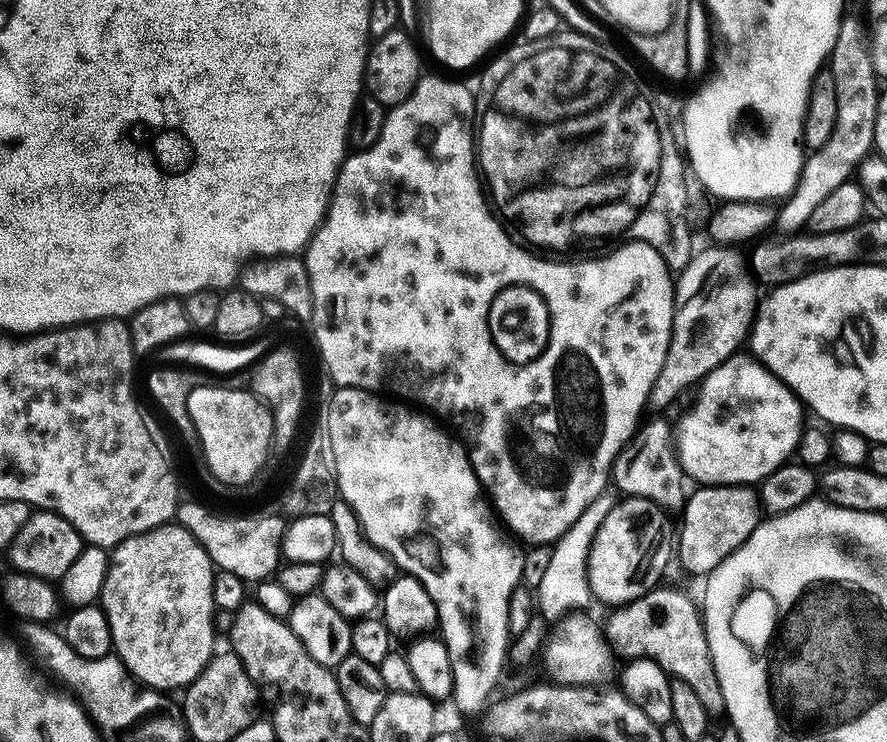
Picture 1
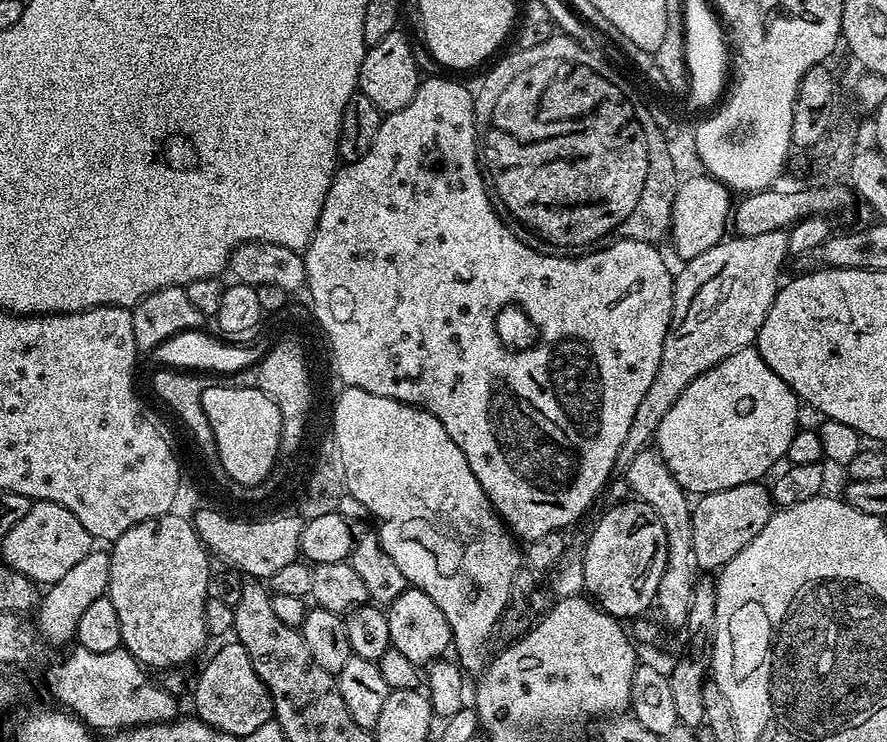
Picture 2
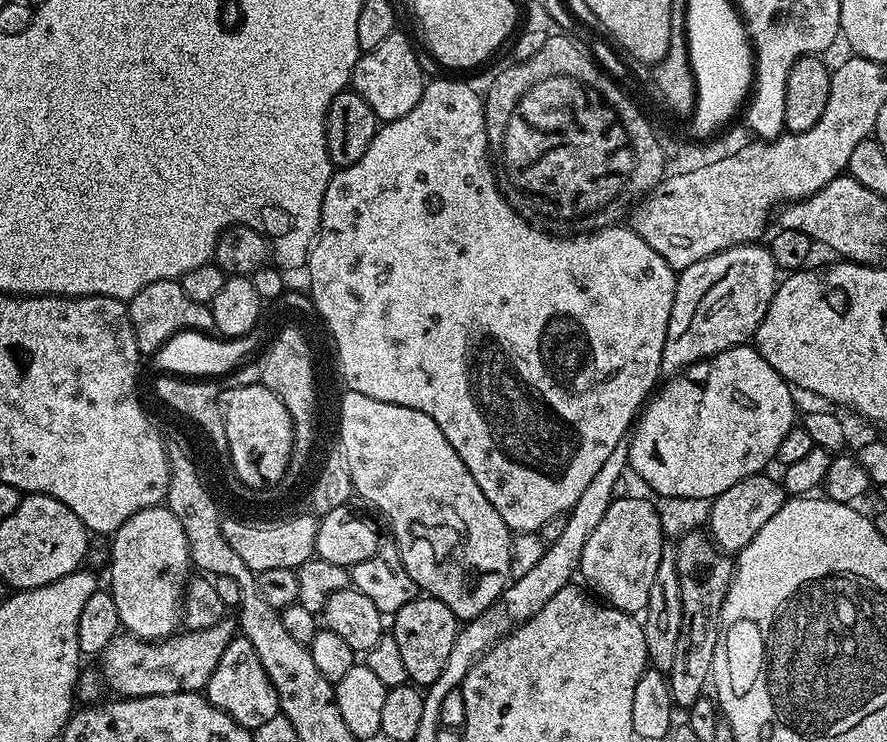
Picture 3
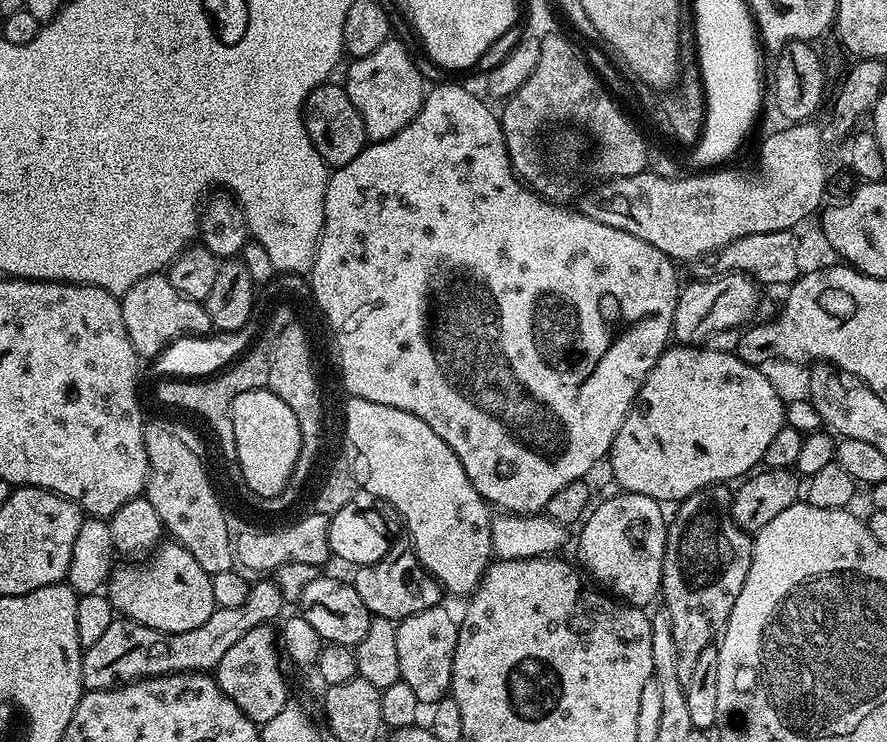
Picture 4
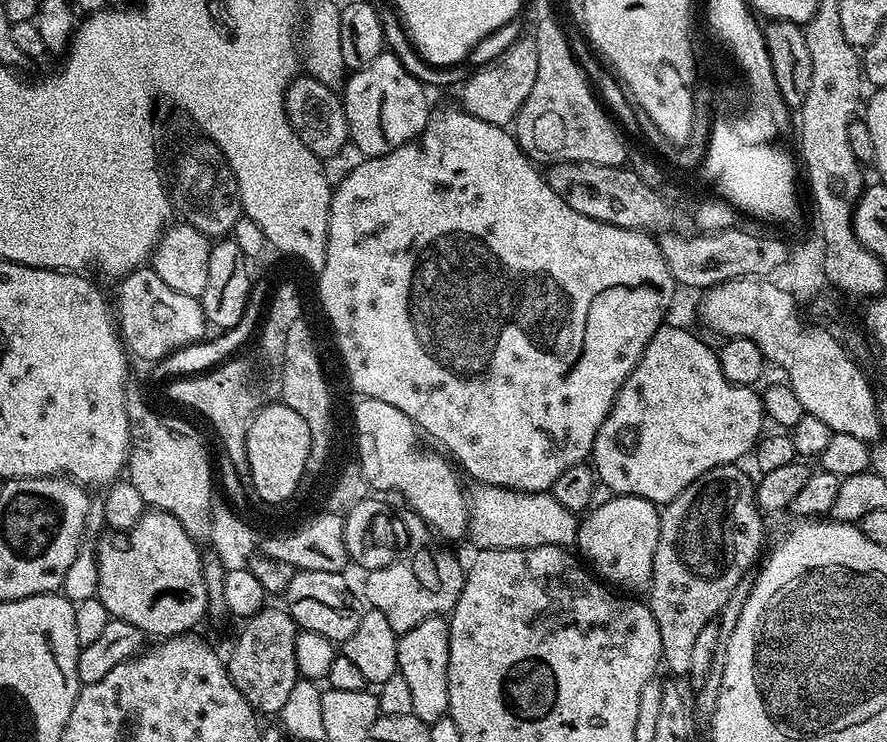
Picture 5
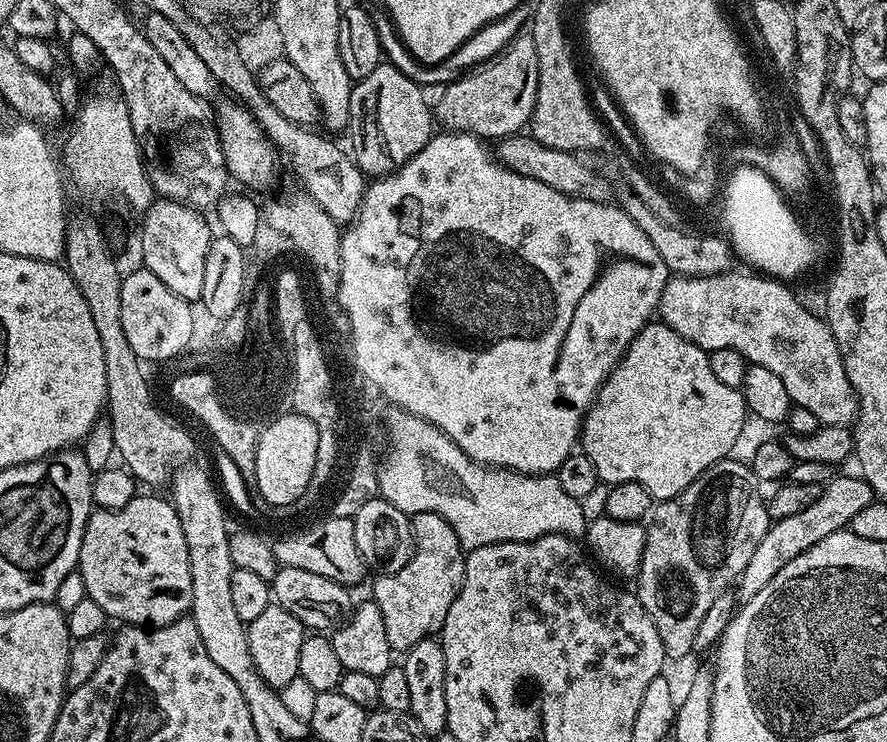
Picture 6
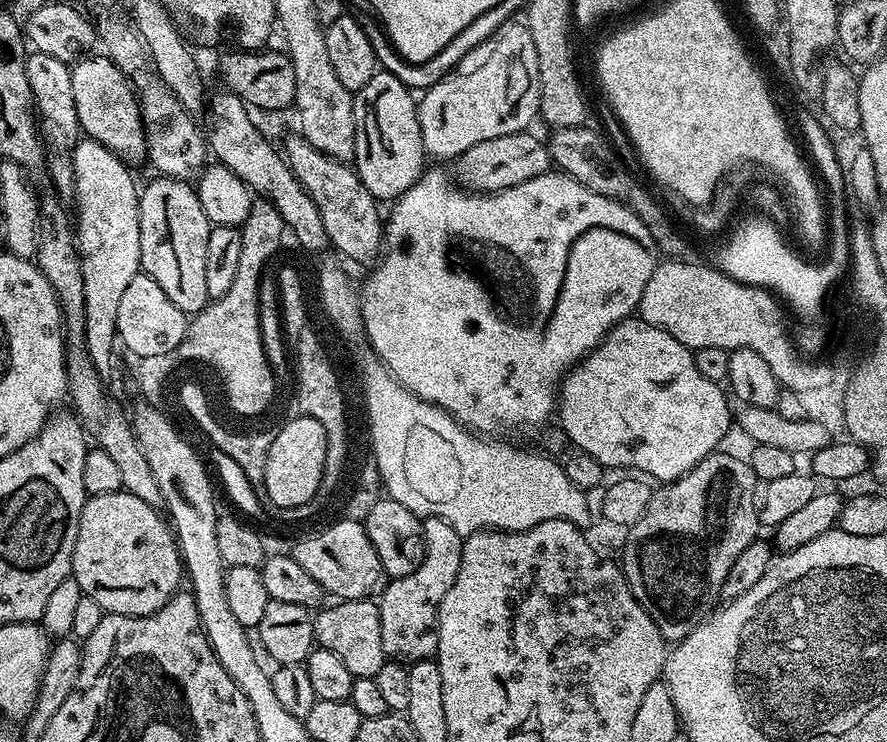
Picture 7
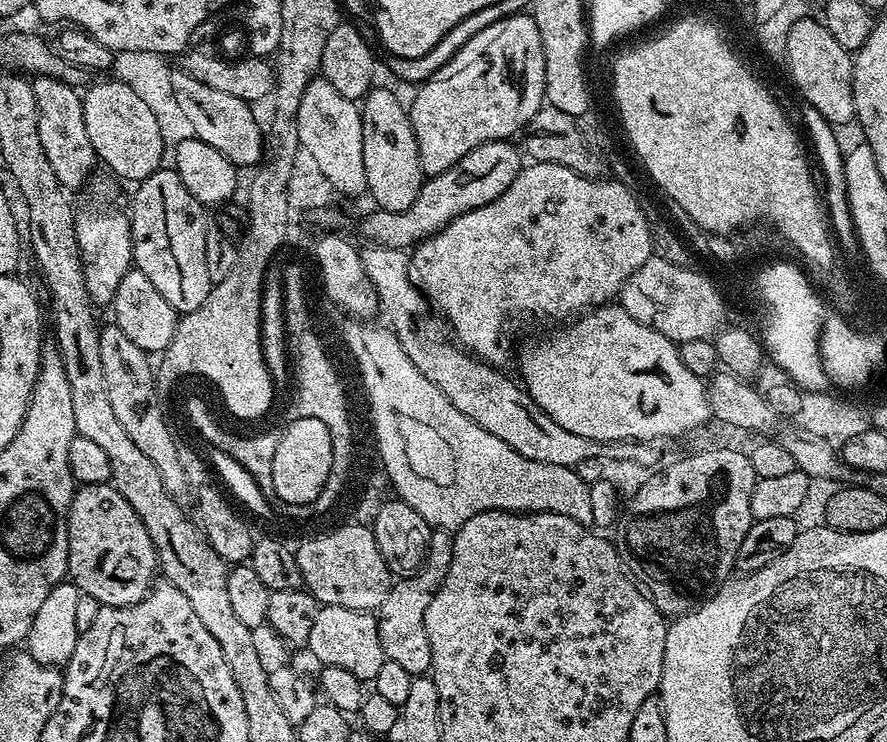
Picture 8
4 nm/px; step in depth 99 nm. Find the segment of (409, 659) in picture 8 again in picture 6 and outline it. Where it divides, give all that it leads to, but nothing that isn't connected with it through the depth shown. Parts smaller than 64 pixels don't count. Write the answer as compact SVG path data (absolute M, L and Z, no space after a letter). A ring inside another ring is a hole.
M414 512L410 519L416 539L410 562L397 572L377 575L371 596L378 610L382 610L386 638L390 638L390 646L400 654L418 646L418 642L435 637L443 629L446 614L450 614L450 606L462 590L466 574L466 549L458 542L458 534L454 534L446 518L433 512Z

